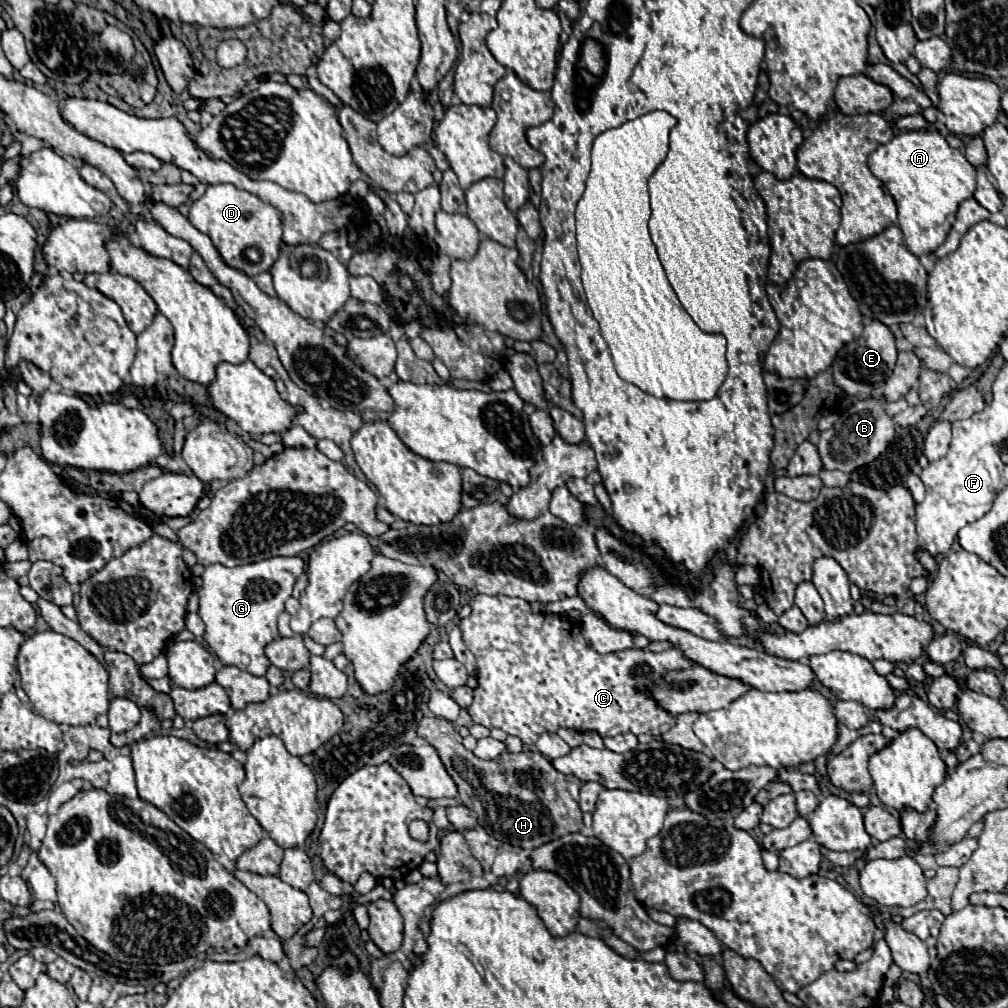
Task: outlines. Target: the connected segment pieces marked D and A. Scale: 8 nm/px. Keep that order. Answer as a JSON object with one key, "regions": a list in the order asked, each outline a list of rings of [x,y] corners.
{"regions":[[[[209,185],[205,195],[191,203],[187,219],[193,227],[211,237],[215,249],[229,267],[243,271],[249,277],[267,271],[279,257],[283,235],[279,211],[243,189],[233,185]]],[[[935,129],[903,131],[895,135],[889,143],[879,145],[869,155],[869,169],[879,181],[883,181],[895,199],[903,241],[915,255],[931,253],[945,241],[959,203],[973,197],[977,187],[975,167],[961,151],[949,147]]]]}

